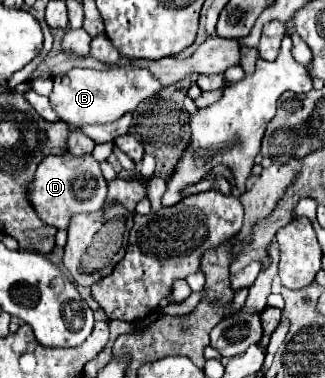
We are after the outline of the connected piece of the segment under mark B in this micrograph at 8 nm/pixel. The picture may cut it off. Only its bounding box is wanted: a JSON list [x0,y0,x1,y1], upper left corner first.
[49,59,161,127]

